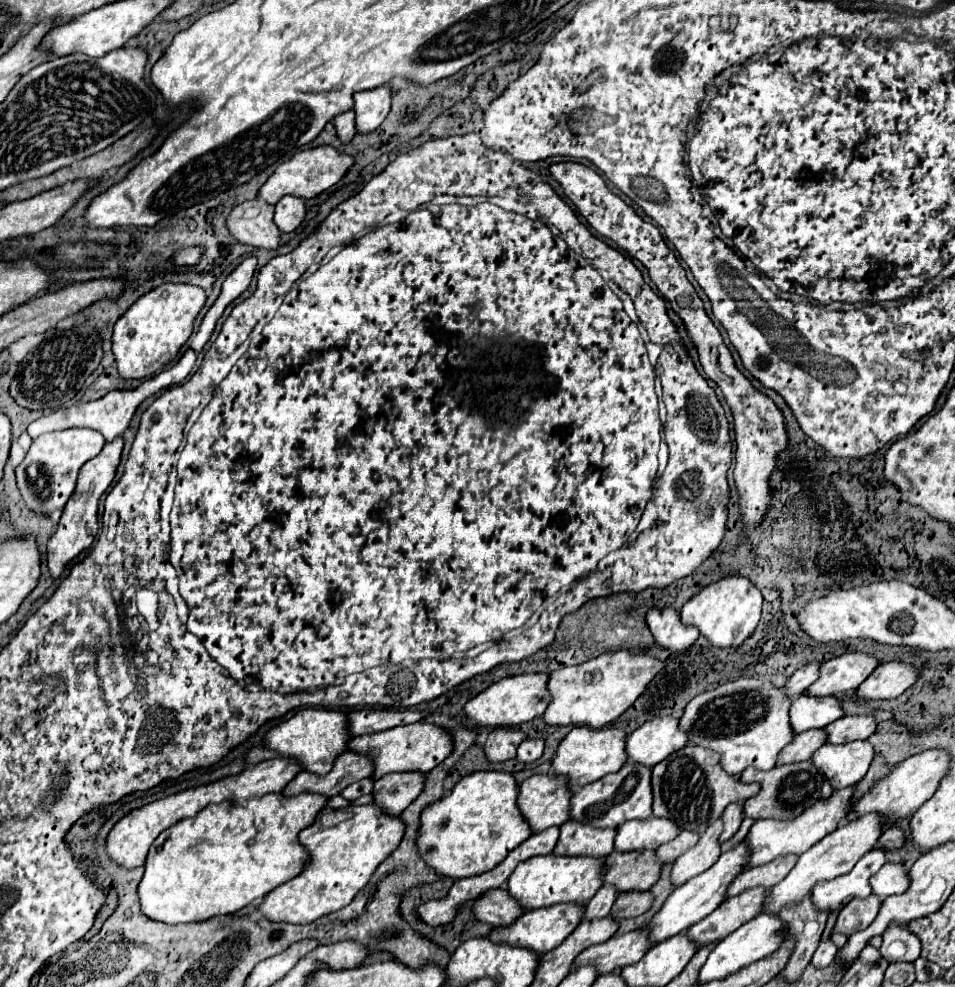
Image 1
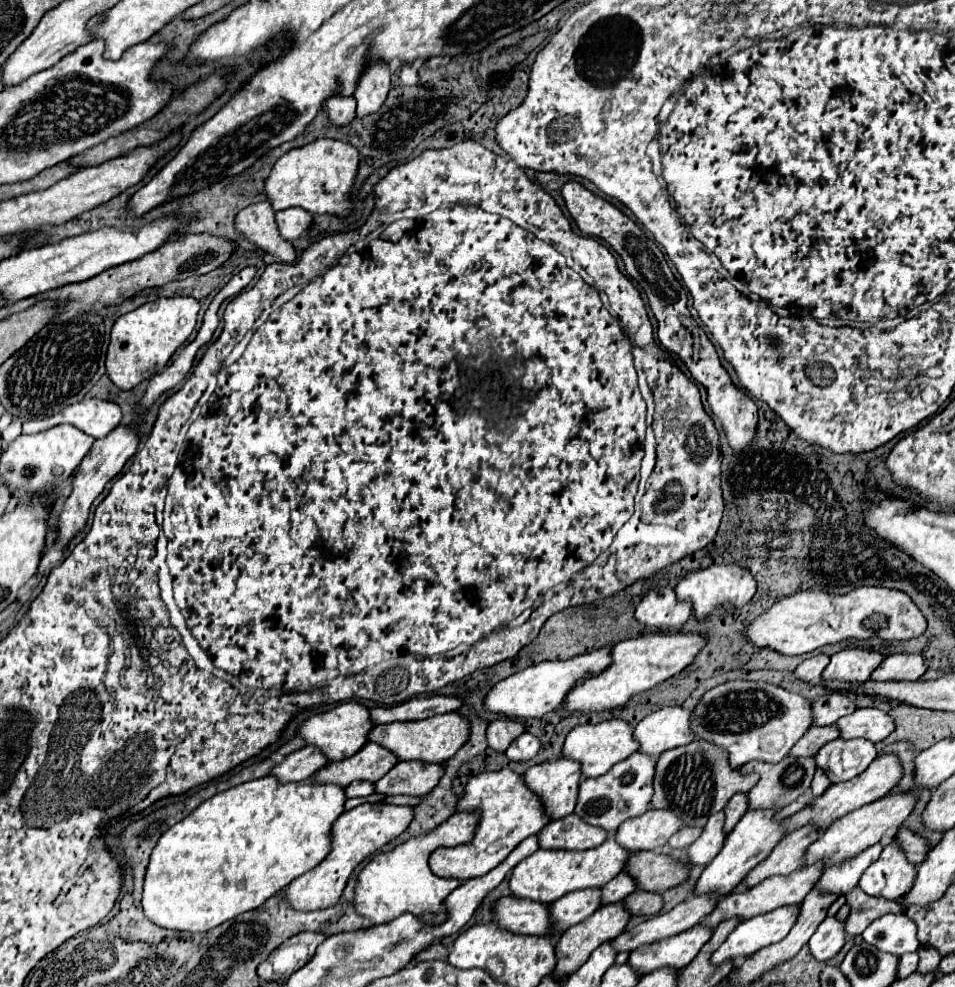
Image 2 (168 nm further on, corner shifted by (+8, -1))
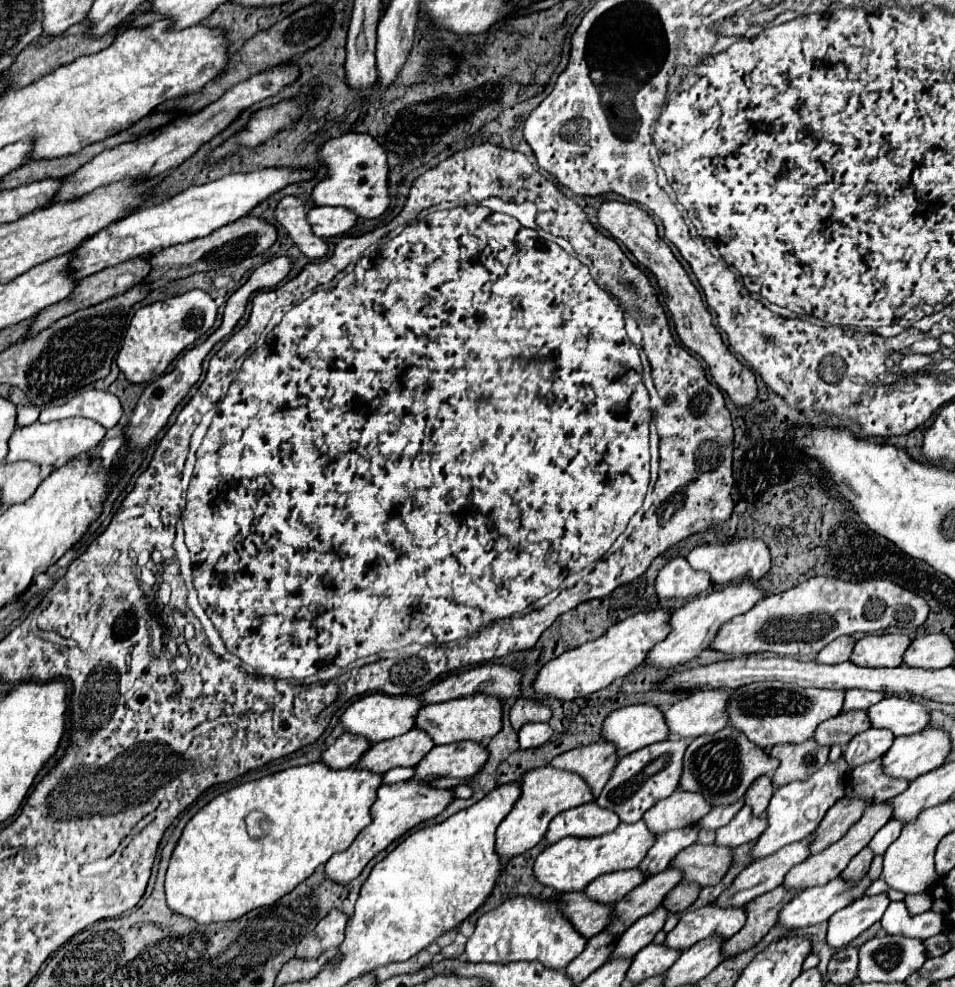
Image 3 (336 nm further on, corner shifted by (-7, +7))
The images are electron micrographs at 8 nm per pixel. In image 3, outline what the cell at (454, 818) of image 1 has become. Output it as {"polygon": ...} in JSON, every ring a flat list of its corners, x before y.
{"polygon":[[551,765,527,771,521,777,521,781,523,781,521,797,515,803,515,809,503,819,503,823,497,829,497,853,503,859,511,859,515,855,521,855,521,853,533,849,545,837,551,819,555,815,559,815,561,811,579,807,579,805,595,799,583,777,579,777,577,773,571,773,571,771,551,767]]}

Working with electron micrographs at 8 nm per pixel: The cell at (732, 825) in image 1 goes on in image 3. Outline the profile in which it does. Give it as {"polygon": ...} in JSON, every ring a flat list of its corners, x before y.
{"polygon":[[763,775,763,777,755,779,755,781,751,783,751,787,747,789,747,793,745,793,745,803,747,803,747,805,753,809,753,813,759,817,759,815,765,813,767,801,771,801,771,797,773,797,773,781,771,781,767,775]]}

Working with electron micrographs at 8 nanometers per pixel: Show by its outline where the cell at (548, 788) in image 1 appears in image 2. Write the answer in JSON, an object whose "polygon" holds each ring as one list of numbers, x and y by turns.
{"polygon":[[570,759,546,761,530,767,524,773,524,783,540,797,544,813,552,821,562,819,574,811,580,779,580,765]]}

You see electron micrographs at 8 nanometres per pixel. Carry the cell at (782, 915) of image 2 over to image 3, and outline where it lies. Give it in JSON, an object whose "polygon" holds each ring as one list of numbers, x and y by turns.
{"polygon":[[865,875,859,883,851,885,843,877,837,877,825,885,809,887,789,901,779,913,779,923,789,929,817,925,827,921,835,911,851,905,865,895,871,879]]}

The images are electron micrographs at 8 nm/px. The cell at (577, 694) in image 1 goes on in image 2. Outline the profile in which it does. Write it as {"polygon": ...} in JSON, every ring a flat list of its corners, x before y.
{"polygon":[[650,633,646,637,642,635,636,639,620,641,610,651,612,663,598,675,588,675,582,681,578,681,576,687,572,687,568,691,568,695,560,707,566,709,568,713,582,713,582,715,624,707,630,701,630,697,642,693,646,689,652,689,654,685,680,673,680,669,688,667,692,663,692,659,696,657,696,651,700,651,702,645,704,645,704,639,694,633,690,633,690,635,686,635,686,633]]}

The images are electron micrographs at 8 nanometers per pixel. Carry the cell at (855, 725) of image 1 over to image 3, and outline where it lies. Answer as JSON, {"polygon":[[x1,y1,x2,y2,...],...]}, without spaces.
{"polygon":[[885,697,877,705,869,707,873,727,891,729,895,737,919,733,929,725,929,711,911,699]]}

